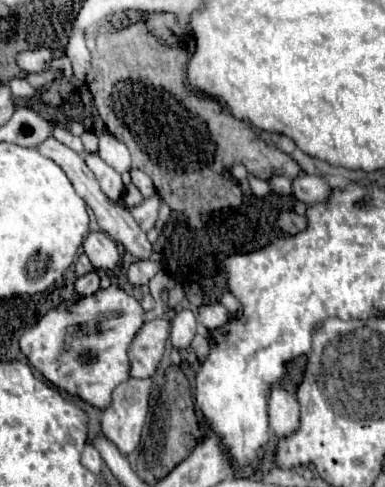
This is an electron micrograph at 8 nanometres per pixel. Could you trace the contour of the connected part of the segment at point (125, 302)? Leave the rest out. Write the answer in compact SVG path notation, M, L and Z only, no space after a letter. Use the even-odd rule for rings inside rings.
M111 283L107 289L99 289L89 297L65 301L55 309L49 309L31 329L21 335L21 353L29 359L29 365L35 367L55 387L65 389L95 409L107 409L113 389L129 379L129 347L137 331L143 327L143 317L145 309L141 307L141 301L121 285Z

